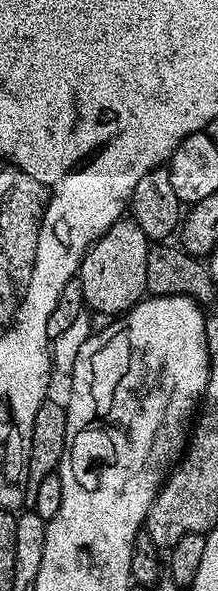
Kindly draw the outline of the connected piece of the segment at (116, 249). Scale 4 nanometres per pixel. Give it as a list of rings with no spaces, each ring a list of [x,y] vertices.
[[[132,218],[118,220],[86,252],[77,279],[84,290],[86,308],[117,318],[147,295],[147,261],[152,242]]]

